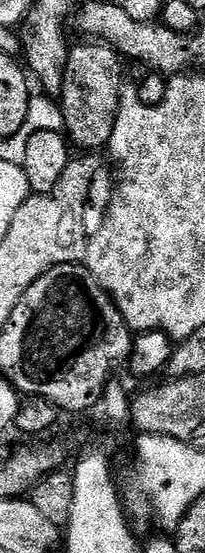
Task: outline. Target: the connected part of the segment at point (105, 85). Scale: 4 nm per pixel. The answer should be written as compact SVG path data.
M87 40L84 41L84 46L72 45L67 52L67 63L65 64L65 72L63 73L63 93L61 95L61 105L63 108L63 130L65 131L66 137L69 139L70 145L72 147L78 148L80 146L80 151L83 152L99 152L99 150L108 145L113 136L113 124L117 120L117 112L119 111L119 93L121 92L122 84L125 79L125 66L121 61L121 55L111 46L104 46L102 42L98 40Z

